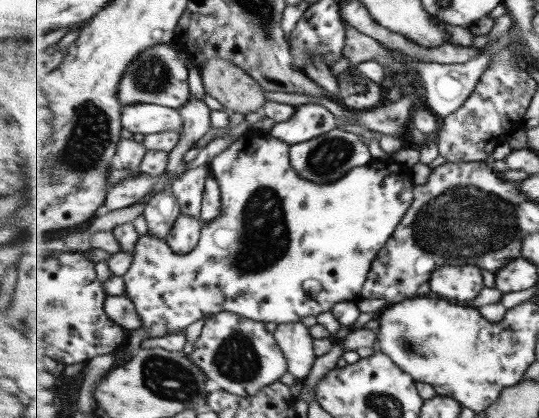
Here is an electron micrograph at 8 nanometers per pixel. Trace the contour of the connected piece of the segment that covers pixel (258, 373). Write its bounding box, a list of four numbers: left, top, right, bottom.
[190,311,290,397]

